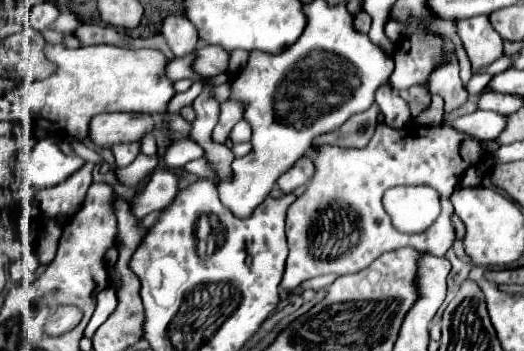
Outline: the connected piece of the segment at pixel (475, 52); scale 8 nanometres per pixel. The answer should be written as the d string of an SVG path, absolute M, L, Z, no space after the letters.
M486 16L458 20L458 36L472 62L472 72L502 56L502 38Z

